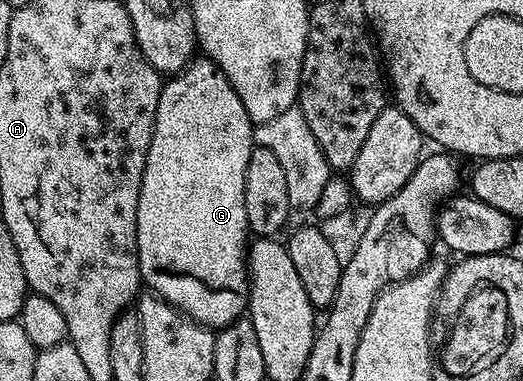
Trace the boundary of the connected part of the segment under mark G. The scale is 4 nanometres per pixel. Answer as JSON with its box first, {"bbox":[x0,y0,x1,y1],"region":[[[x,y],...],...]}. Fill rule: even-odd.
{"bbox":[136,56,254,328],"region":[[[207,56],[197,57],[188,63],[179,74],[169,77],[163,83],[156,109],[156,123],[152,129],[152,139],[148,145],[148,155],[144,165],[144,175],[138,196],[138,216],[136,217],[136,251],[140,257],[140,277],[149,291],[155,292],[165,302],[172,303],[191,321],[205,328],[223,328],[230,326],[245,313],[250,289],[248,272],[248,251],[250,249],[250,231],[246,216],[246,164],[250,164],[254,123],[234,88],[226,80],[224,73]]]}

